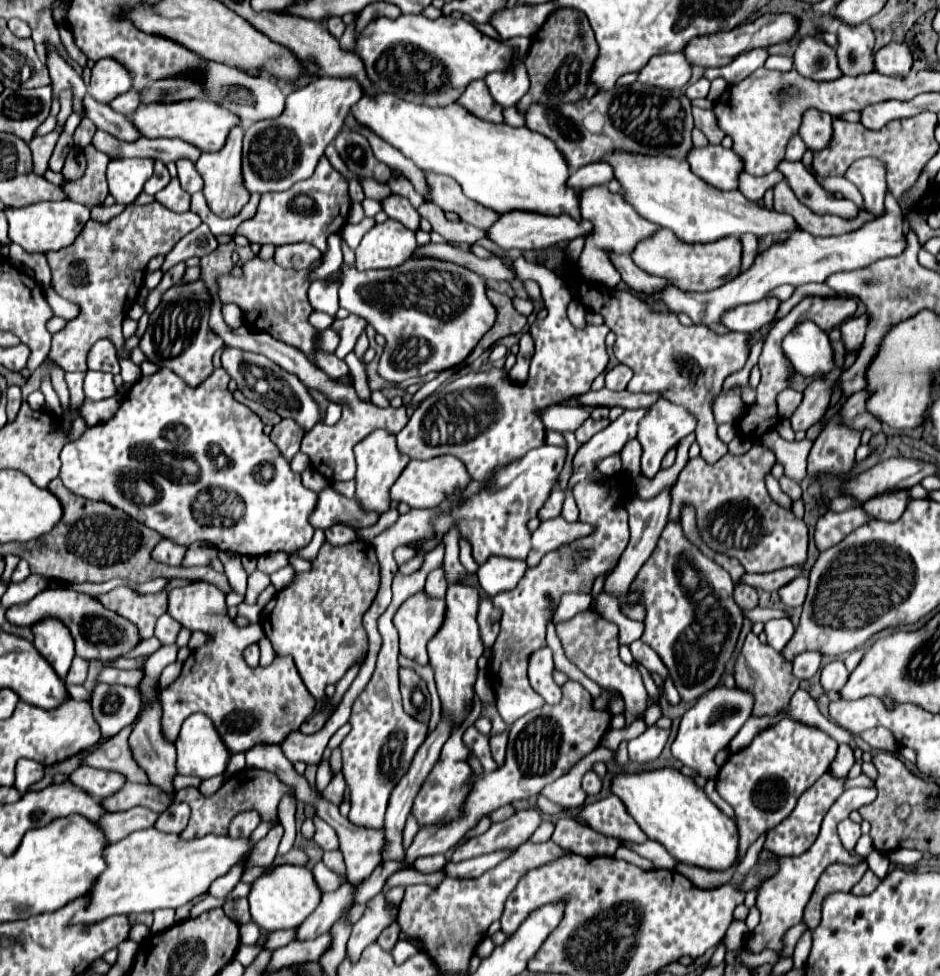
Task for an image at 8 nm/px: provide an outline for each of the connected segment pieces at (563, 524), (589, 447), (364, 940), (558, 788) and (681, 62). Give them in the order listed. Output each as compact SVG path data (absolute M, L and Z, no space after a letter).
M562 516L544 520L538 530L532 534L532 550L526 558L528 568L538 566L540 558L544 558L544 554L558 550L560 546L568 544L568 542L576 542L576 538L584 538L592 534L592 526L588 526L586 522L566 522Z
M648 408L624 410L618 420L610 422L608 428L604 428L596 436L592 436L590 442L582 444L574 456L574 472L584 464L592 464L606 456L618 454L628 440L636 438L638 424L646 416L646 412L648 412Z
M380 892L366 904L364 916L354 924L348 940L348 956L352 960L358 960L362 950L374 944L376 938L382 934L382 930L394 924L396 920L398 920L398 906L388 902L386 896Z
M602 746L596 748L596 750L592 750L592 752L586 754L586 756L582 758L582 762L578 762L568 774L564 774L564 776L558 778L556 782L548 784L548 786L542 790L542 794L544 794L548 800L560 804L562 808L576 810L576 808L584 806L586 792L584 792L582 786L580 786L580 780L582 780L584 772L588 772L594 762L608 762L610 758L612 758L612 752L606 750L606 748L602 748Z
M684 52L676 54L658 54L640 70L638 80L644 84L660 86L666 90L680 90L688 84L692 76L692 66L686 60Z

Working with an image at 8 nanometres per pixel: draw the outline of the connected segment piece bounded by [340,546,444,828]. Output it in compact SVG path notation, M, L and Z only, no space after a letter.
M438 546L424 556L424 566L416 574L406 576L402 572L396 572L394 580L392 580L392 594L394 594L392 602L378 620L378 630L382 634L382 650L378 654L376 670L374 670L368 686L356 698L356 702L352 706L352 716L350 716L352 730L340 744L342 746L342 770L344 770L344 778L348 782L348 788L350 788L350 802L352 802L348 820L356 826L382 828L390 792L394 790L398 780L408 770L418 746L424 742L424 738L428 734L428 724L414 720L402 708L400 690L398 690L398 632L392 626L392 616L394 616L396 608L408 596L412 596L424 588L426 574L442 564L442 556L444 556L444 546Z

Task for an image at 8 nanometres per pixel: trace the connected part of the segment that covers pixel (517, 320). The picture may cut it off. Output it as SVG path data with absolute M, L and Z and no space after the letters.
M488 290L488 296L490 300L494 302L496 310L498 310L498 320L496 320L496 326L492 326L488 330L488 334L478 342L478 346L474 348L474 352L466 358L466 362L474 362L484 350L488 350L494 342L498 342L500 338L504 336L510 336L510 334L518 334L524 330L526 326L526 316L522 316L514 304L512 304L512 298L510 296L504 296L504 294L498 294L494 290Z

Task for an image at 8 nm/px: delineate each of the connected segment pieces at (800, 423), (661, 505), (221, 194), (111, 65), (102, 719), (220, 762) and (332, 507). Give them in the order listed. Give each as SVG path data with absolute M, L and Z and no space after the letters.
M822 378L812 380L804 390L804 398L802 398L800 406L796 408L796 412L790 418L792 428L794 430L808 430L816 422L820 422L830 406L830 396L832 396L830 382L826 382Z
M670 486L664 488L658 496L650 498L650 500L640 500L640 504L638 504L640 508L628 508L628 506L626 506L626 510L628 510L628 524L630 524L630 542L628 542L628 548L624 550L618 566L616 566L614 572L606 578L606 584L604 584L604 590L610 592L612 596L620 598L620 596L628 590L628 586L630 586L632 580L636 578L640 566L642 566L642 564L648 560L648 556L652 554L652 550L654 550L654 546L656 546L656 542L658 542L658 538L660 538L666 522L668 522L668 506L672 504L672 496L668 494L668 490L670 490Z
M238 126L230 132L226 146L216 154L202 154L196 162L196 170L204 178L204 196L208 202L208 208L220 216L220 218L234 218L242 206L248 202L248 190L244 190L244 178L240 174L242 166L242 136L244 130Z
M102 58L94 64L92 82L88 88L88 94L94 100L108 104L116 96L128 92L130 88L132 88L132 78L130 72L124 68L124 64L120 64L114 58Z
M98 684L92 692L92 712L100 726L102 738L116 736L134 722L140 710L140 694L136 688Z
M192 714L184 720L184 726L174 742L176 746L176 770L178 774L212 778L224 774L230 752L216 734L212 720L204 714Z
M326 486L322 492L318 492L318 504L316 510L312 510L310 522L314 528L326 530L336 522L344 522L356 528L360 528L362 524L372 526L378 522L378 518L380 514L368 514L356 502L356 498L344 498L342 494L336 494L332 486Z

